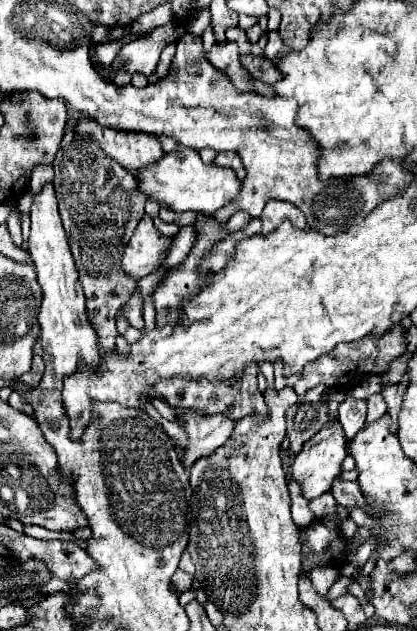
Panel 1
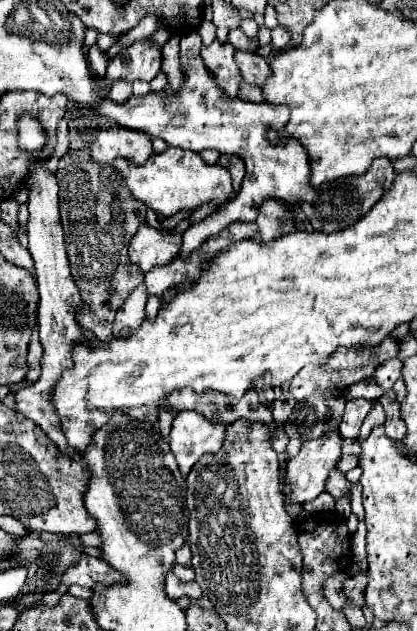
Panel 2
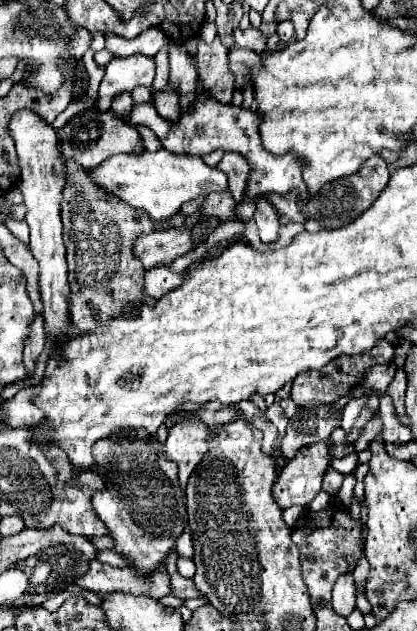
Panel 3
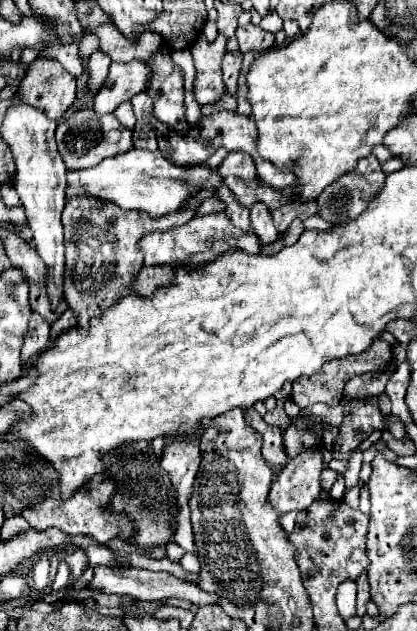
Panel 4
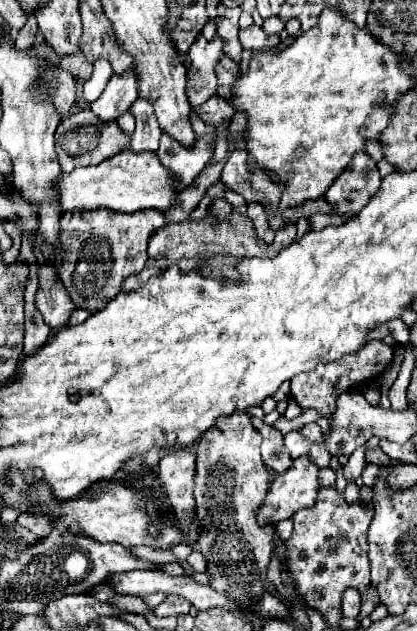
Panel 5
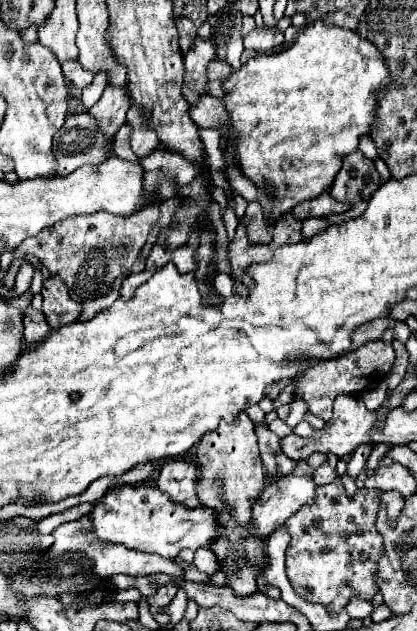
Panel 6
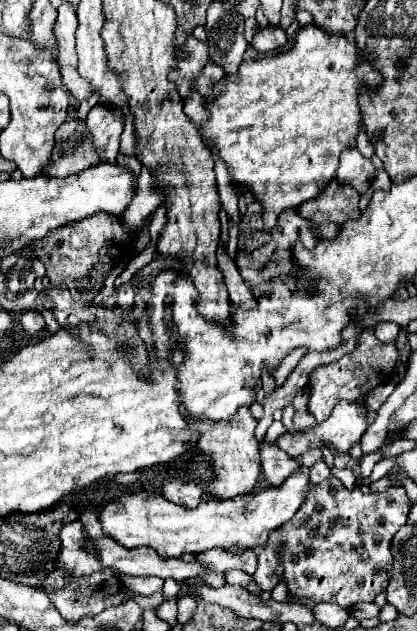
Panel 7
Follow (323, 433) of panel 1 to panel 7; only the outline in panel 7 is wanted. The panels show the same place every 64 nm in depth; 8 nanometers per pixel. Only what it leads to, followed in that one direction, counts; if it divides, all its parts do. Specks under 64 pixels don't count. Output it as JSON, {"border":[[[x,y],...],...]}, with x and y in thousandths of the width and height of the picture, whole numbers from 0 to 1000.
{"border":[[[724,739],[719,748],[700,751],[671,773],[638,773],[628,780],[566,786],[556,792],[508,789],[499,796],[480,796],[480,802],[465,808],[412,799],[384,783],[345,786],[345,777],[336,777],[293,783],[283,792],[259,796],[240,808],[240,830],[259,849],[278,853],[278,859],[297,862],[302,868],[350,865],[384,875],[384,881],[427,884],[446,875],[480,878],[508,868],[590,872],[633,865],[643,846],[710,815],[710,808],[729,796],[729,780],[739,780],[734,739]]]}

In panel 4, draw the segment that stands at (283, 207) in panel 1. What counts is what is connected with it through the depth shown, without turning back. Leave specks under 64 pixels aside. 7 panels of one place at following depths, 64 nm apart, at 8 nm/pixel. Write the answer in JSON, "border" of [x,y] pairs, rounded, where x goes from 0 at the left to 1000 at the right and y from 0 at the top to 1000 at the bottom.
{"border":[[[614,320],[604,330],[600,330],[600,352],[604,352],[604,361],[609,368],[624,374],[628,387],[652,387],[662,384],[667,377],[667,368],[652,355],[652,342],[643,336],[643,330],[628,323],[628,320]]]}

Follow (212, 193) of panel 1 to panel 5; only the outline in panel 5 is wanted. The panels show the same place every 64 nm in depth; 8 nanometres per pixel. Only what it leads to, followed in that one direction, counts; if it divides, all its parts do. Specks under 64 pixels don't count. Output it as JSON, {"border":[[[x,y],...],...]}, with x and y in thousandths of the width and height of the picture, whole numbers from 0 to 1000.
{"border":[[[288,241],[249,254],[245,260],[177,266],[177,273],[134,282],[139,323],[149,339],[177,333],[235,333],[235,330],[293,339],[317,339],[350,330],[398,336],[427,311],[417,292],[422,292],[417,279],[403,279],[403,269],[388,266],[384,254],[374,254],[374,244],[365,241],[336,241],[336,244]]]}

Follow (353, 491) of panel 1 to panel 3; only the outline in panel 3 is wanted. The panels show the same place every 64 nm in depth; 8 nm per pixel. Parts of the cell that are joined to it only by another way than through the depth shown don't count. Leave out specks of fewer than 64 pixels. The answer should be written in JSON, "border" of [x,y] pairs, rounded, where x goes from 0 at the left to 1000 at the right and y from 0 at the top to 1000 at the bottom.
{"border":[[[787,742],[787,748],[777,751],[772,777],[782,777],[787,783],[801,783],[801,780],[811,780],[811,777],[815,777],[820,761],[825,761],[825,754],[820,754],[820,751],[811,751],[801,742]]]}

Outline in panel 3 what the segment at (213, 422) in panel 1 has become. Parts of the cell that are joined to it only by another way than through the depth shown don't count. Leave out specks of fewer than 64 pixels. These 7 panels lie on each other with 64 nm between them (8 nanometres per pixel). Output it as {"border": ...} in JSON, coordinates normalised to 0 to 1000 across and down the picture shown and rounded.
{"border":[[[460,659],[460,666],[436,666],[408,678],[403,697],[393,704],[393,719],[427,739],[427,764],[436,777],[494,719],[494,697],[499,678],[470,659]]]}

